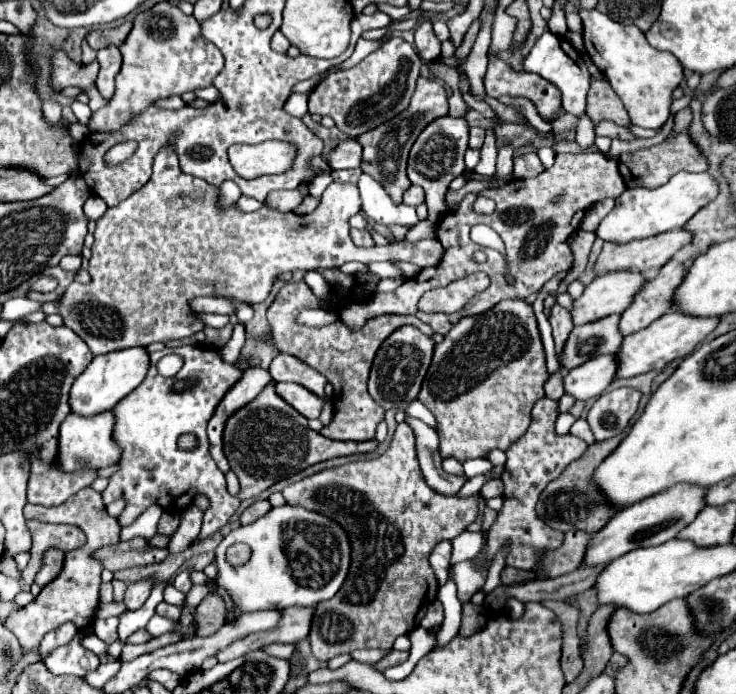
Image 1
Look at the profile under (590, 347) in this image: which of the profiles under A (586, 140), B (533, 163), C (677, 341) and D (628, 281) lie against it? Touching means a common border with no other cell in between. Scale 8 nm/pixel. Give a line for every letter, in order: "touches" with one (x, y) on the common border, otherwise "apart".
A: apart
B: apart
C: touches (619, 345)
D: touches (596, 320)

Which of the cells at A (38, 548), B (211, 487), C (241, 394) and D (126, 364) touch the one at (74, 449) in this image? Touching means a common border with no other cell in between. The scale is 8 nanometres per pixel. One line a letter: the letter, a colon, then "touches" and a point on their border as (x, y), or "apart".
A: apart
B: touches (112, 436)
C: apart
D: touches (90, 417)

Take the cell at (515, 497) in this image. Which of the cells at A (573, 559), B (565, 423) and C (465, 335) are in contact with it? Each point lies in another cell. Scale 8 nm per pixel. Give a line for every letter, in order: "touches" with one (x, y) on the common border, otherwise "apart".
A: touches (548, 550)
B: touches (554, 430)
C: touches (529, 423)

